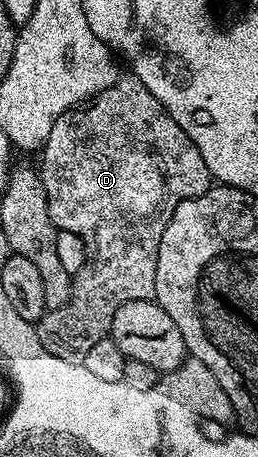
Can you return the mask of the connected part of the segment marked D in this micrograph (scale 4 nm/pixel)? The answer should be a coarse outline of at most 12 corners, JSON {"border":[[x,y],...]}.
{"border":[[132,75],[40,150],[58,229],[87,259],[36,322],[76,362],[154,300],[175,207],[211,178]]}

